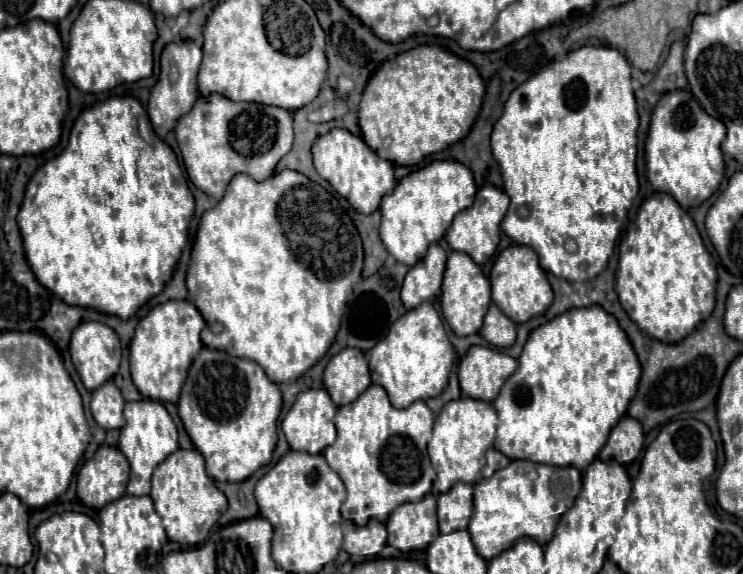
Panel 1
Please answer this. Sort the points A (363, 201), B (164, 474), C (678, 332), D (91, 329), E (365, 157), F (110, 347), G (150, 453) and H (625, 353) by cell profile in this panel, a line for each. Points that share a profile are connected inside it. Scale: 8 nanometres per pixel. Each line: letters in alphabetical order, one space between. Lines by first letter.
A E
B
C
D F
G
H

